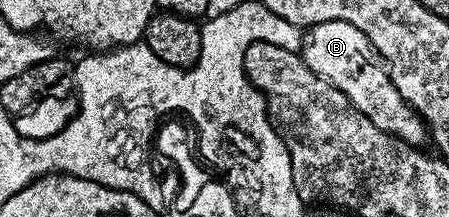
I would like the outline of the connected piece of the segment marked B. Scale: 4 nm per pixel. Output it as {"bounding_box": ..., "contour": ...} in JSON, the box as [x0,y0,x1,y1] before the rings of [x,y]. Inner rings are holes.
{"bounding_box":[300,22,428,147],"contour":[[[347,22],[316,24],[305,31],[300,53],[302,59],[308,64],[308,68],[312,68],[312,72],[316,72],[318,78],[332,84],[340,92],[344,92],[344,96],[348,96],[351,104],[360,112],[364,112],[364,116],[368,116],[368,120],[372,120],[372,124],[376,124],[376,128],[394,135],[395,138],[404,139],[411,146],[421,147],[422,141],[427,141],[428,127],[422,121],[422,115],[415,114],[414,109],[404,100],[404,96],[400,96],[400,92],[396,92],[396,84],[392,84],[390,73],[387,72],[382,58],[374,50],[368,36],[364,36],[364,32],[360,32],[360,28],[352,28],[352,24]]]}

